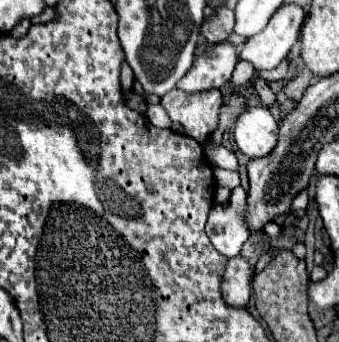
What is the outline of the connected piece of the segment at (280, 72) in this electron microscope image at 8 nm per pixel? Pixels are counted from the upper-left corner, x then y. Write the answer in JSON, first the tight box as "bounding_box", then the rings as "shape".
{"bounding_box":[259,62,287,82],"shape":[[[281,62],[275,70],[271,70],[271,72],[259,72],[259,76],[261,78],[265,78],[267,82],[269,80],[283,80],[283,78],[287,78],[287,62]]]}

